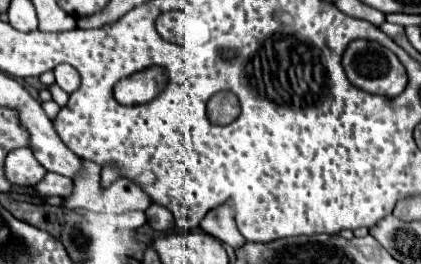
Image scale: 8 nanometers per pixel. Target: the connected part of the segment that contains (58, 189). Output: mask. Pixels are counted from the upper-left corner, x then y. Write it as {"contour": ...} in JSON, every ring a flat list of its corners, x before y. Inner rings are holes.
{"contour":[[47,173,37,185,35,185,37,193,47,197,47,195,59,195,59,197,67,197,73,191,73,181,69,177,57,175,57,173]]}

